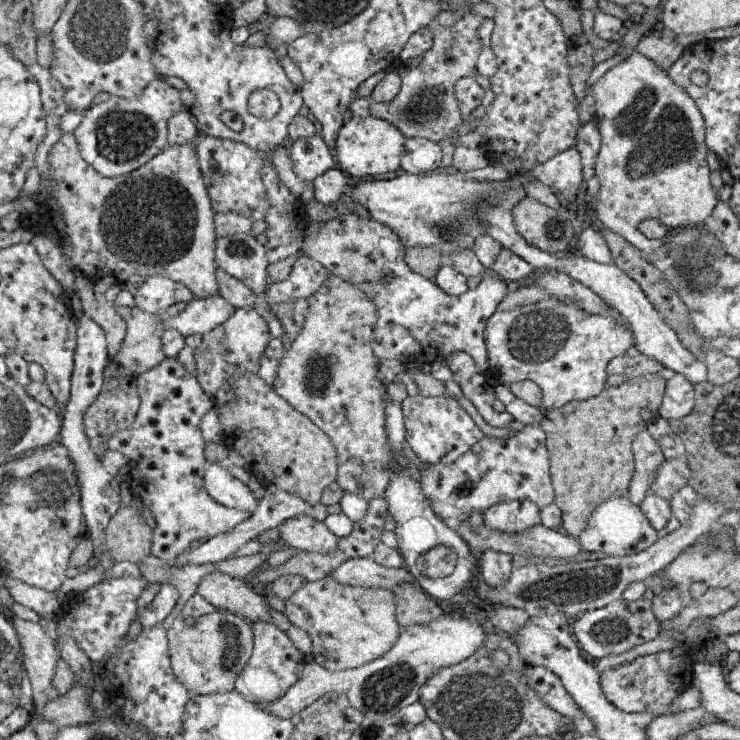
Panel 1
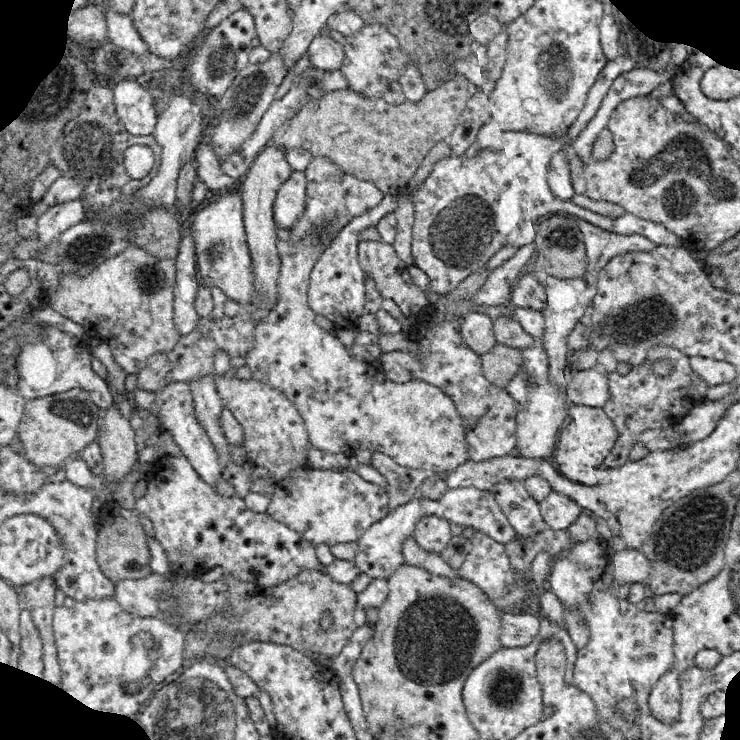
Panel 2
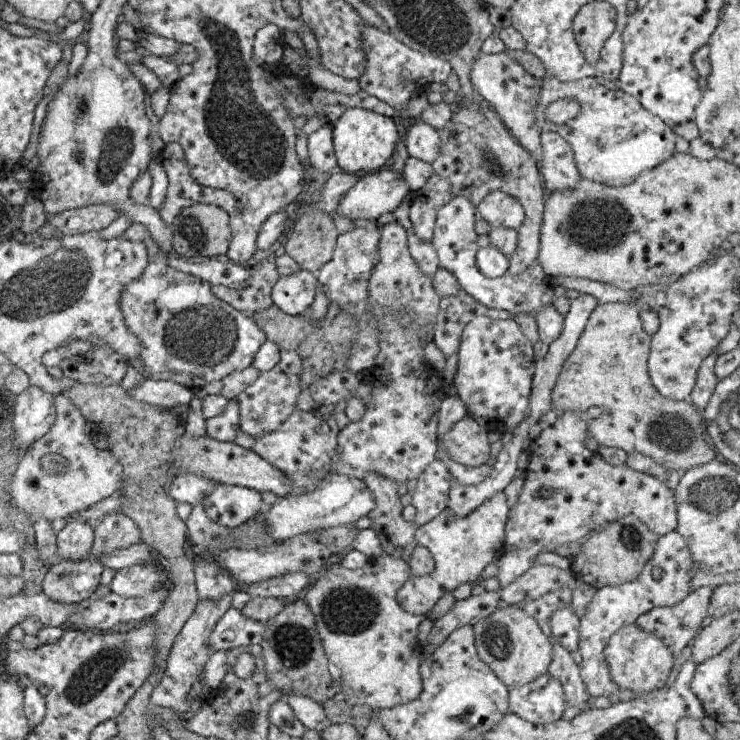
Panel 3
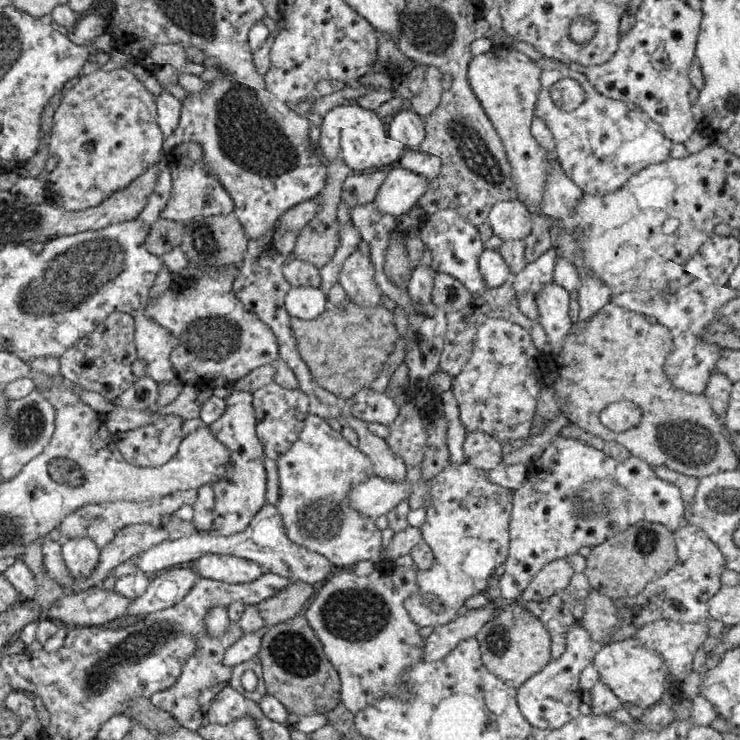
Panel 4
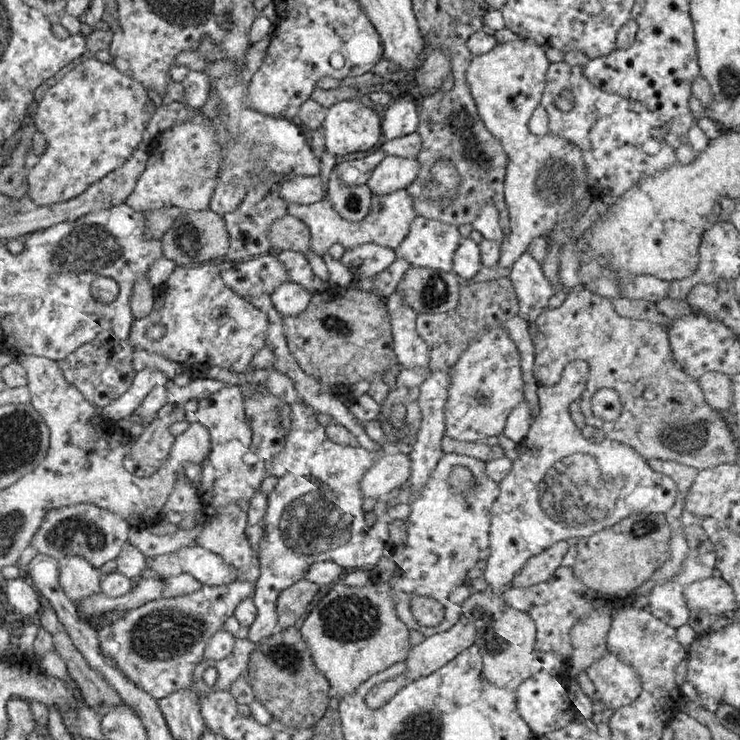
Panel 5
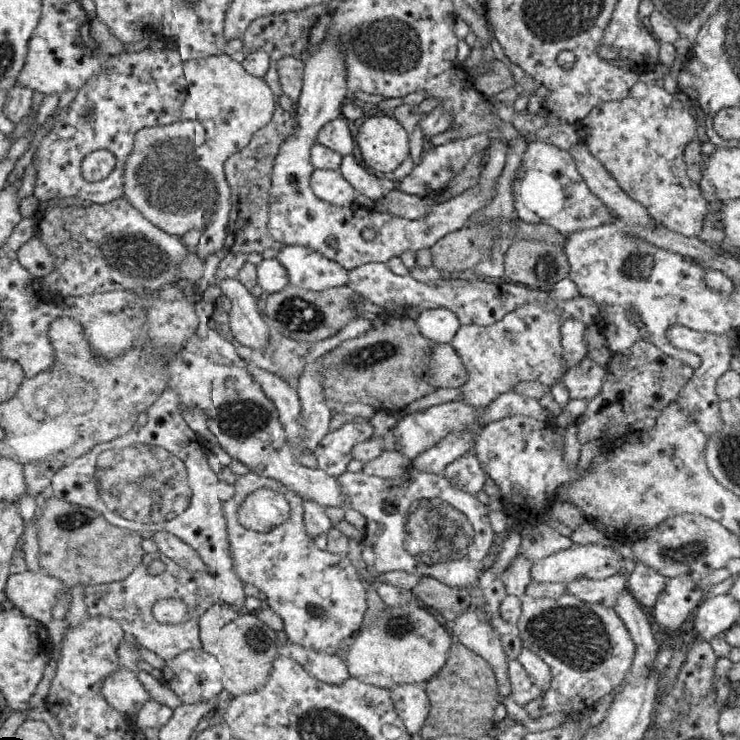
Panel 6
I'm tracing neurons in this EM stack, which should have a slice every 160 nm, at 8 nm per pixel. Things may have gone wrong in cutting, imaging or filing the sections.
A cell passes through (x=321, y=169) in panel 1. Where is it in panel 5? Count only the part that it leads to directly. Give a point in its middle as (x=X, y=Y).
(x=401, y=118)

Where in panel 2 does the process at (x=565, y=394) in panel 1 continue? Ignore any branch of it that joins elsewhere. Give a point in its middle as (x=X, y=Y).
(x=466, y=212)

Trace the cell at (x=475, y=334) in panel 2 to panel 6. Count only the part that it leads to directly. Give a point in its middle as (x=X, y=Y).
(x=439, y=326)

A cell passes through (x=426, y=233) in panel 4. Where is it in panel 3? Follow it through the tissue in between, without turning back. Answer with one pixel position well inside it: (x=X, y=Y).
(x=454, y=239)

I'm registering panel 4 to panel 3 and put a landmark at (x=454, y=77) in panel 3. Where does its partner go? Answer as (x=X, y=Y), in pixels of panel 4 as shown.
(x=444, y=74)

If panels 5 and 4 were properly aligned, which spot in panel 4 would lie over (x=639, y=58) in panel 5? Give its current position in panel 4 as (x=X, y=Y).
(x=637, y=62)

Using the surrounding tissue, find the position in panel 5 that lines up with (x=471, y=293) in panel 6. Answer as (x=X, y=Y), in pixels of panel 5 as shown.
(x=261, y=273)

